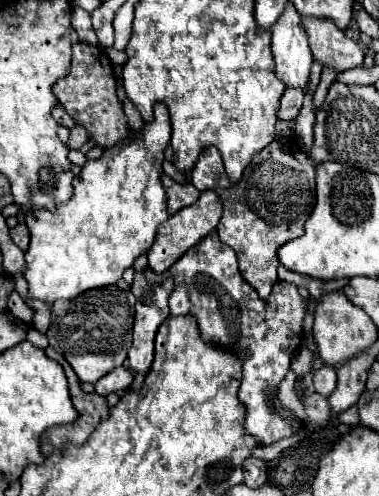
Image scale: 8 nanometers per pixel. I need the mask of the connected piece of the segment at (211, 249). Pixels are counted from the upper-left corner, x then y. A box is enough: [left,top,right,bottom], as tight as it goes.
[166,231,306,445]

